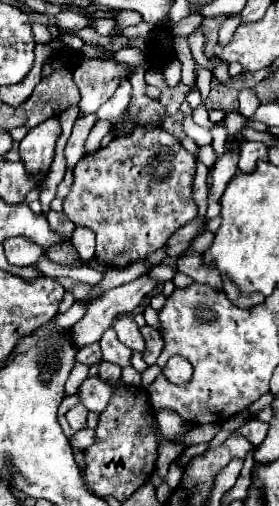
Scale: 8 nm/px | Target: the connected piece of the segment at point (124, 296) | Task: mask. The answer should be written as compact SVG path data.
M144 275L126 285L114 287L112 291L94 299L88 305L86 315L74 325L74 333L72 333L74 343L78 347L84 347L100 341L100 335L104 335L104 331L112 325L116 315L132 313L142 303L144 297L152 295L156 287L158 287L158 281Z

